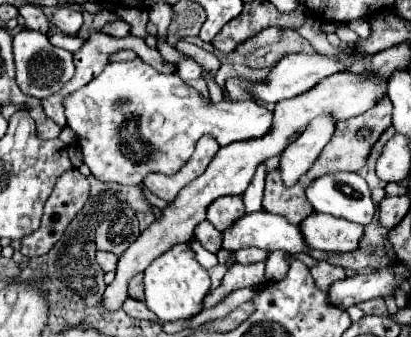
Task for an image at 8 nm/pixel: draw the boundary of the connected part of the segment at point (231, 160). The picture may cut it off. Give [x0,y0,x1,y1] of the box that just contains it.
[101,72,387,312]

